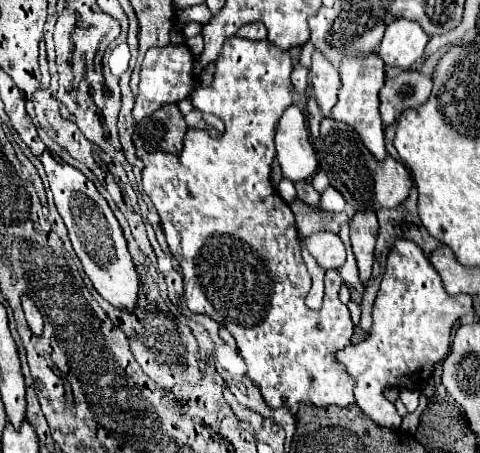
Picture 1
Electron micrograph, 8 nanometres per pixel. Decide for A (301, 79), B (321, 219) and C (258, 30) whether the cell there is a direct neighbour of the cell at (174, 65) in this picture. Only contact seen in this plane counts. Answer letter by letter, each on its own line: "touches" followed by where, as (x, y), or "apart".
A: touches (292, 81)
B: touches (294, 218)
C: touches (250, 39)

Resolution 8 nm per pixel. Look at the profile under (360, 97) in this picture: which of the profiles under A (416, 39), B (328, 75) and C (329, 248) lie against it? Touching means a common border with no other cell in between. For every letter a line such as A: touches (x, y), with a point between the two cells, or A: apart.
A: touches (380, 58)
B: touches (337, 91)
C: apart

